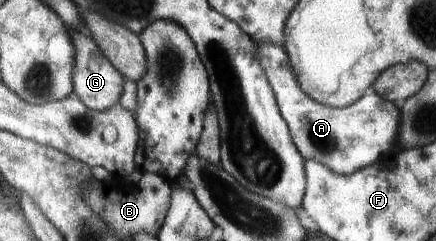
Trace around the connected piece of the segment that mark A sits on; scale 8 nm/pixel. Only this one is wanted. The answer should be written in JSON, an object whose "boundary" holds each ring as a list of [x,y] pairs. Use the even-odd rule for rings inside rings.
{"boundary":[[[257,43],[258,60],[264,67],[277,105],[290,134],[304,160],[325,164],[339,175],[346,176],[378,160],[383,152],[395,150],[400,124],[399,104],[384,100],[375,91],[368,91],[346,108],[334,108],[313,101],[296,80],[287,52],[275,44]]]}

